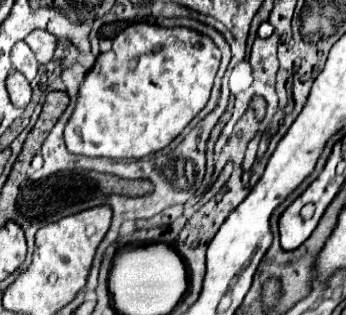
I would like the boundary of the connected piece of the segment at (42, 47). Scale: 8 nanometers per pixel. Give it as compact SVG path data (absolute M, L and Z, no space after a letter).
M36 30L36 32L30 32L24 42L30 46L30 50L36 54L36 60L40 64L46 64L52 54L54 54L54 48L56 48L56 36L52 36L50 32L44 32L44 30Z

